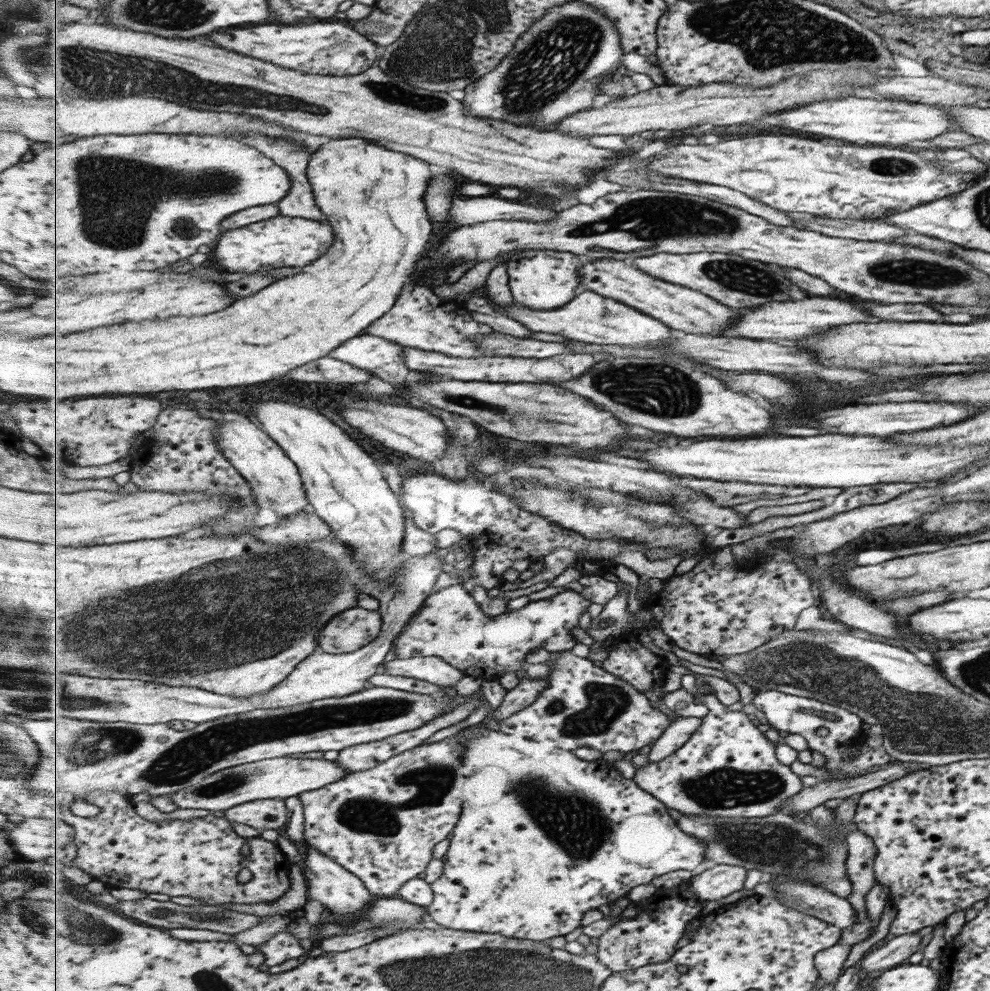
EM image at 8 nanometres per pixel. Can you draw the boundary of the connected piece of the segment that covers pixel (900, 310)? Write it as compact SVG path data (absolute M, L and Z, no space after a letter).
M871 304L869 308L873 308L871 313L877 318L883 320L897 320L897 322L945 322L941 320L943 314L939 314L937 310L925 306L925 304L889 304L889 306L881 306L881 304Z

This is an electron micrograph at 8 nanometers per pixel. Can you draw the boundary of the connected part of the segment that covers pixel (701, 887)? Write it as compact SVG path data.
M719 864L706 869L689 881L695 896L705 901L721 900L745 888L747 869L730 864Z

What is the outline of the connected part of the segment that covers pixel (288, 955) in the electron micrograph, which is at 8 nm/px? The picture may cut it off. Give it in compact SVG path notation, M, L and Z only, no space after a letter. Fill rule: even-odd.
M285 928L268 941L261 943L261 945L257 945L255 950L264 955L264 963L269 967L283 964L283 962L287 962L289 959L305 956L309 952L301 946L299 938L293 936L293 934Z

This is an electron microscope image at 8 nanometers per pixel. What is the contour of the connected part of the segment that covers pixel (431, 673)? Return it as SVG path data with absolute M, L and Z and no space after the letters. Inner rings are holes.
M435 656L409 658L407 660L391 658L384 665L388 667L386 674L411 677L442 687L457 686L467 676L449 662L445 662L443 658Z

